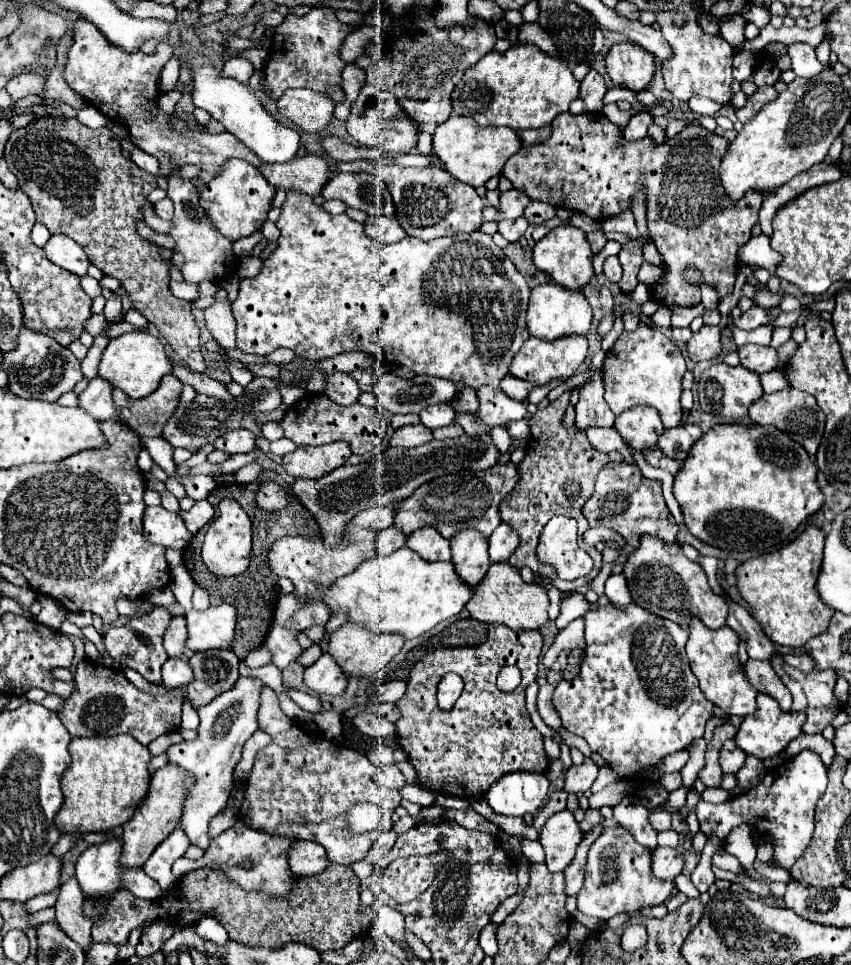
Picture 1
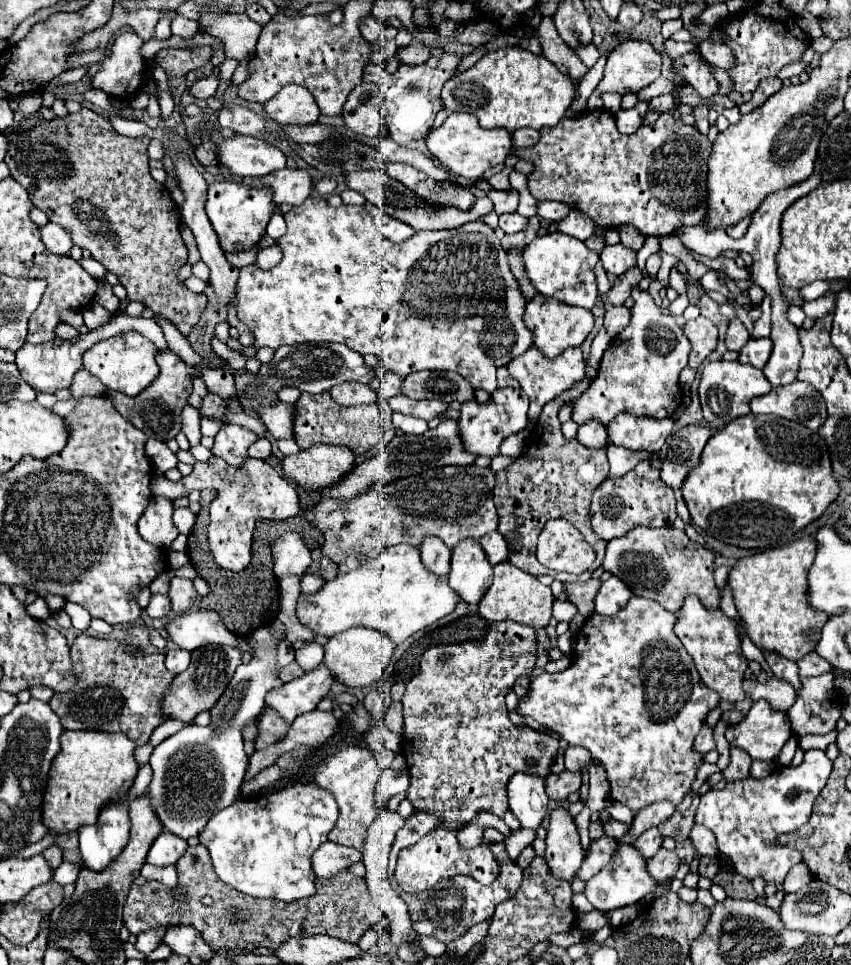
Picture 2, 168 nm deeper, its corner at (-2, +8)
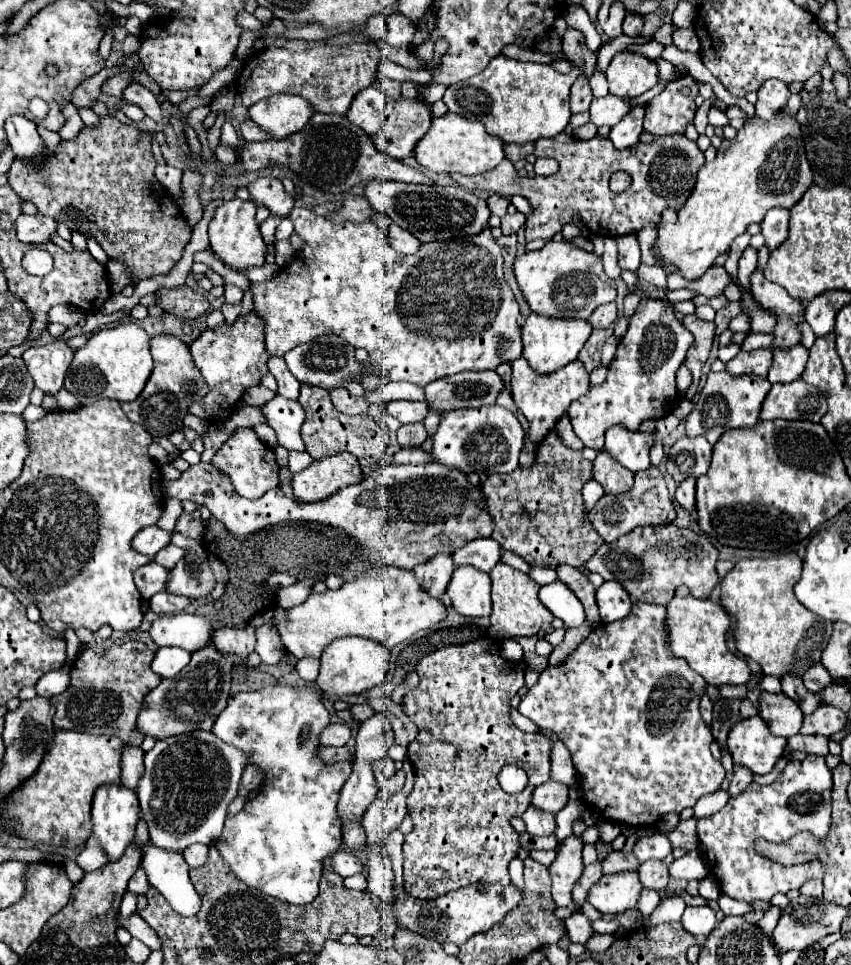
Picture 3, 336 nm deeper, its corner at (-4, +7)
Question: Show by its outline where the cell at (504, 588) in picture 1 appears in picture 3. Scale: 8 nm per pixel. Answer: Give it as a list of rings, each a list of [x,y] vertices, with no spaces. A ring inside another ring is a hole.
[[[498,564],[490,572],[492,578],[492,614],[490,614],[490,634],[498,638],[518,638],[518,636],[534,636],[540,632],[544,622],[552,622],[552,614],[540,606],[540,598],[536,598],[536,590],[540,590],[540,584],[536,584],[530,576],[506,566]]]

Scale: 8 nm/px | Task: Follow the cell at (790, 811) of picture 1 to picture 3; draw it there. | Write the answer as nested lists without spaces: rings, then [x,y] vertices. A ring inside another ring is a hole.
[[[808,754],[802,762],[790,762],[776,782],[768,786],[752,782],[742,794],[732,796],[722,810],[700,818],[698,838],[702,840],[702,852],[710,870],[720,880],[720,890],[734,900],[768,902],[778,892],[786,894],[792,888],[800,888],[810,878],[822,878],[824,870],[820,862],[812,860],[798,866],[782,866],[756,854],[754,840],[762,836],[770,842],[786,842],[802,830],[812,832],[816,838],[826,838],[830,826],[830,792],[832,770],[822,756]]]

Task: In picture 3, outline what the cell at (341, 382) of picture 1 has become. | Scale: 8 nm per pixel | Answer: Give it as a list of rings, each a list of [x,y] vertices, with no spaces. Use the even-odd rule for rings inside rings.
[[[334,388],[330,392],[330,398],[332,398],[332,404],[336,406],[336,410],[344,412],[344,414],[366,414],[370,402],[366,398],[358,398],[358,396],[352,396],[346,388]]]

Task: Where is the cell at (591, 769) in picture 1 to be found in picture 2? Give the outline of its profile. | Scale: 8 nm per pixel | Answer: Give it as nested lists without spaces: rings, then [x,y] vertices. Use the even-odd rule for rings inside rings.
[[[566,769],[558,775],[550,773],[546,777],[546,795],[552,801],[564,801],[570,793],[578,791],[580,785],[582,785],[582,777],[578,773],[572,773]]]

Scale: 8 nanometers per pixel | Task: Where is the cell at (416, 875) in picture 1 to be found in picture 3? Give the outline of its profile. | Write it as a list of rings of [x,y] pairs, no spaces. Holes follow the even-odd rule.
[[[478,638],[474,642],[466,642],[466,644],[460,644],[460,646],[446,646],[446,648],[440,648],[428,656],[424,656],[418,666],[416,666],[416,672],[420,676],[420,684],[414,692],[408,692],[404,696],[404,712],[408,714],[408,718],[418,726],[418,736],[414,742],[408,744],[408,758],[410,758],[410,764],[414,768],[414,776],[416,776],[416,784],[414,784],[414,790],[412,794],[408,796],[408,814],[412,816],[412,822],[414,822],[414,828],[412,832],[406,836],[406,842],[404,842],[404,890],[412,896],[412,898],[420,898],[420,900],[430,900],[430,898],[438,898],[442,894],[446,894],[448,890],[456,890],[456,888],[462,888],[462,886],[468,886],[468,884],[474,884],[474,882],[500,882],[500,884],[508,884],[510,882],[510,876],[508,876],[508,862],[516,856],[518,848],[520,848],[520,842],[518,842],[518,832],[510,826],[510,818],[512,816],[520,816],[530,800],[532,800],[532,792],[538,784],[544,784],[550,780],[550,750],[552,750],[552,740],[546,738],[546,736],[528,736],[524,734],[522,730],[518,730],[510,718],[508,718],[508,710],[510,710],[510,698],[524,686],[524,668],[526,664],[522,664],[524,660],[520,662],[512,662],[512,660],[504,660],[500,656],[500,640],[494,640],[494,638]],[[506,764],[516,764],[520,766],[526,774],[528,774],[528,786],[518,792],[518,794],[508,794],[500,788],[498,784],[498,772],[506,766]]]

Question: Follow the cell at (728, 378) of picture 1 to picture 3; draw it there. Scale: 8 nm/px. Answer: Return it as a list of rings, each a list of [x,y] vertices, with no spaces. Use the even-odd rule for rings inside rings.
[[[710,372],[708,380],[700,392],[700,400],[694,410],[686,418],[688,436],[704,436],[710,444],[732,428],[750,428],[760,420],[760,406],[770,390],[770,382],[766,378],[752,376],[732,376],[728,372]]]

